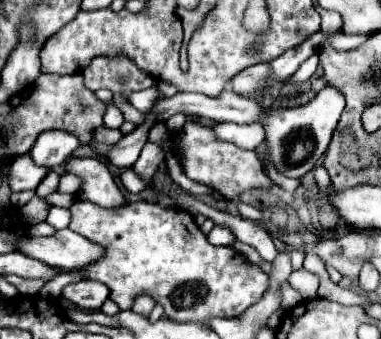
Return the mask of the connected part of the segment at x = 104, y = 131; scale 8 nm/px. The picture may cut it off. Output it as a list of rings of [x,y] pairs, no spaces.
[[[105,126],[97,128],[95,130],[95,136],[93,136],[93,140],[105,142],[105,144],[117,144],[121,138],[123,138],[121,130],[111,130],[111,128],[105,128]]]

